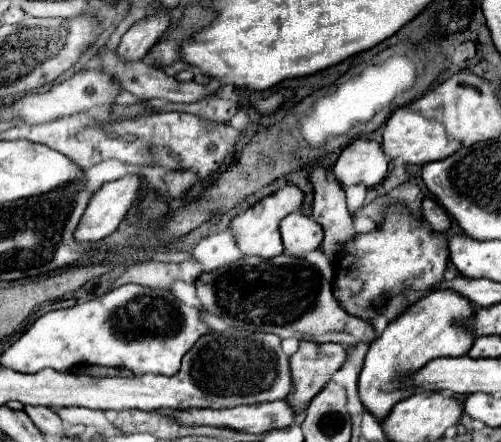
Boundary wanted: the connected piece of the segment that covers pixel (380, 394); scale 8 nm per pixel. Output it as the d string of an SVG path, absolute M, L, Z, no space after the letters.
M433 290L425 298L419 298L415 304L411 304L393 322L389 322L385 332L371 342L361 370L359 398L367 408L367 412L383 420L399 400L409 396L411 390L399 380L401 374L417 372L433 358L467 354L475 336L467 332L463 326L455 326L455 322L461 320L465 322L471 314L473 314L473 304L461 298L457 292Z

